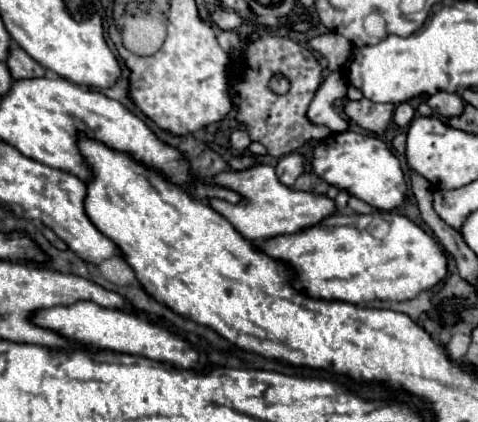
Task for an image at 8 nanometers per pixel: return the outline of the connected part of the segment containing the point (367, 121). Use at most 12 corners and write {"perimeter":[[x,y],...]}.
{"perimeter":[[365,99],[365,109],[349,109],[347,119],[383,135],[395,105]]}

